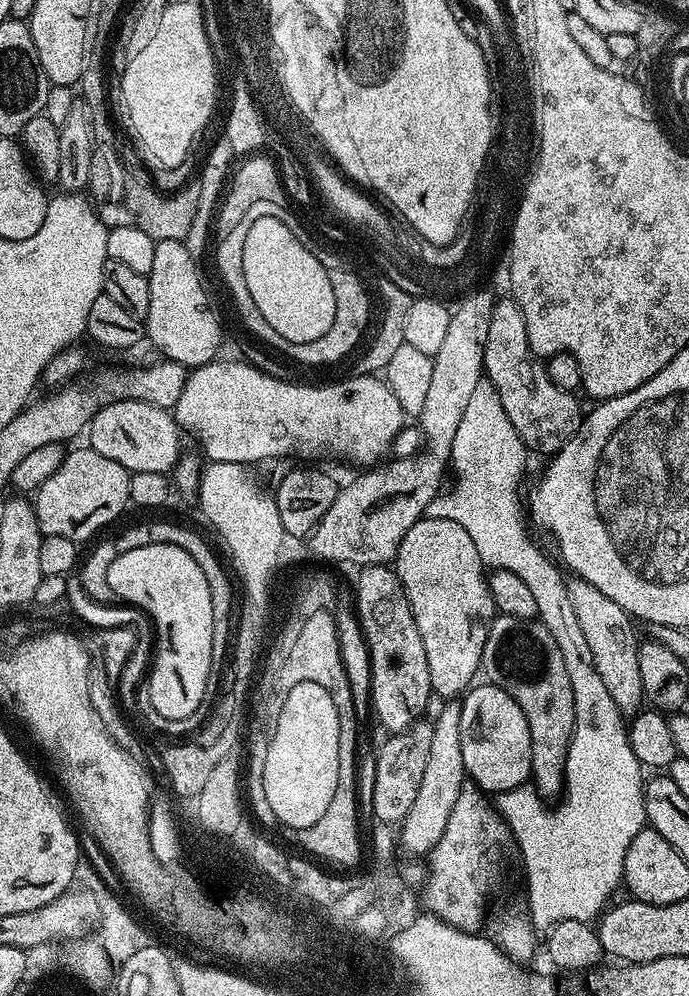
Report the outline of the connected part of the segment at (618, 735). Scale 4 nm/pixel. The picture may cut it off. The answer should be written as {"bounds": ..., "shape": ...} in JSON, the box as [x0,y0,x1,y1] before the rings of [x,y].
{"bounds":[426,378,648,930],"shape":[[[487,378],[480,380],[454,434],[450,468],[453,473],[456,471],[456,489],[449,496],[436,496],[430,502],[426,515],[458,522],[458,526],[462,526],[462,530],[470,534],[474,547],[478,549],[478,558],[485,566],[492,570],[511,570],[518,574],[518,578],[522,578],[522,582],[526,582],[526,587],[538,605],[536,616],[546,626],[546,630],[550,630],[550,635],[562,653],[562,662],[570,677],[570,690],[574,690],[574,730],[566,754],[564,790],[558,800],[560,805],[551,812],[544,805],[547,803],[542,802],[542,797],[531,786],[497,792],[494,796],[494,807],[507,822],[511,839],[517,844],[522,856],[528,896],[526,907],[533,926],[537,930],[547,930],[559,920],[592,922],[601,915],[605,906],[613,899],[611,896],[614,890],[619,889],[623,881],[626,851],[637,834],[646,827],[648,815],[644,809],[645,769],[638,758],[634,758],[634,750],[630,750],[625,715],[614,699],[610,698],[609,691],[595,669],[594,654],[590,652],[589,643],[582,636],[582,629],[578,626],[577,615],[574,614],[574,607],[569,599],[565,573],[554,562],[552,565],[551,560],[528,537],[526,508],[525,505],[524,508],[520,505],[520,483],[524,480],[528,456],[530,457],[529,449],[525,448],[522,438],[518,438],[518,430],[510,426],[506,410],[502,410],[502,398],[498,398],[498,390],[494,390]]]}

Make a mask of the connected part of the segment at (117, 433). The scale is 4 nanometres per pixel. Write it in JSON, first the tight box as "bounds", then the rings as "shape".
{"bounds":[86,400,182,473],"shape":[[[119,400],[100,408],[86,429],[87,443],[102,458],[111,458],[118,466],[134,472],[171,473],[181,455],[182,433],[176,427],[175,415],[169,409],[159,408],[141,400]]]}

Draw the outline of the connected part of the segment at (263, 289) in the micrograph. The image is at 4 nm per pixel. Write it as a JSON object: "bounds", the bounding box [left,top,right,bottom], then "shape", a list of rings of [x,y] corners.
{"bounds":[244,220,332,340],"shape":[[[269,220],[267,224],[252,228],[252,232],[246,241],[244,268],[250,298],[254,298],[254,306],[264,308],[264,316],[268,316],[268,320],[272,320],[272,324],[276,324],[276,328],[280,328],[280,332],[284,332],[284,336],[292,336],[292,340],[312,340],[312,335],[324,332],[324,328],[328,328],[328,320],[332,320],[332,292],[328,292],[328,280],[324,280],[324,272],[320,272],[320,264],[316,264],[316,260],[312,260],[312,256],[308,256],[308,252],[303,252],[300,249],[300,244],[295,244],[292,241],[292,236],[287,236],[284,233],[284,228],[277,226],[276,220]]]}

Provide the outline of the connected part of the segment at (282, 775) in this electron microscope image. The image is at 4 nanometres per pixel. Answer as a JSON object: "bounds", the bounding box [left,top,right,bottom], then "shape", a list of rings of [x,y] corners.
{"bounds":[262,680,340,830],"shape":[[[296,680],[292,685],[290,694],[286,697],[286,704],[282,709],[278,721],[278,730],[274,736],[273,742],[270,744],[270,750],[266,755],[266,766],[262,775],[263,789],[266,790],[267,801],[270,802],[270,810],[274,810],[277,816],[277,825],[285,826],[289,830],[314,826],[314,822],[318,822],[322,818],[322,814],[326,814],[326,810],[330,807],[330,801],[334,798],[334,790],[338,790],[338,754],[340,753],[340,727],[338,726],[338,710],[334,706],[334,698],[330,698],[330,694],[322,686],[318,686],[318,682],[302,682]]]}

